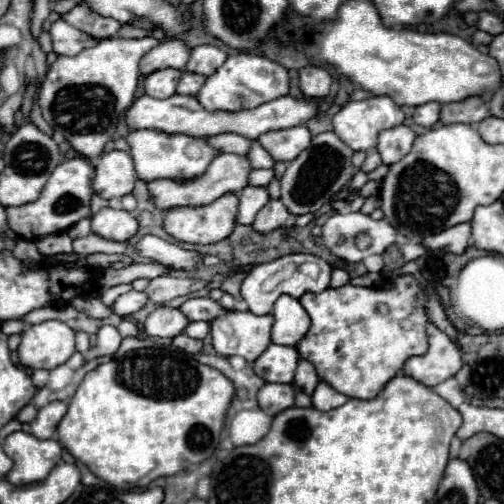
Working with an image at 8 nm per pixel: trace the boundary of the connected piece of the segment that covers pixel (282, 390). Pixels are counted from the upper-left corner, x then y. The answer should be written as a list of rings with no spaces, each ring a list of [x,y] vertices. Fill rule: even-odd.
[[[265,384],[257,394],[261,410],[265,410],[269,416],[279,414],[285,408],[293,406],[295,400],[295,388],[293,384]]]

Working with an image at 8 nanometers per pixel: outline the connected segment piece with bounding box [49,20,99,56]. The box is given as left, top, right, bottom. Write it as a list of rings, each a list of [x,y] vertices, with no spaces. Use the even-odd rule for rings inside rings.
[[[57,20],[51,24],[51,40],[53,40],[53,52],[55,54],[65,54],[65,56],[73,56],[79,54],[83,48],[89,48],[93,44],[97,44],[99,40],[79,32],[77,28],[73,28],[71,24]]]

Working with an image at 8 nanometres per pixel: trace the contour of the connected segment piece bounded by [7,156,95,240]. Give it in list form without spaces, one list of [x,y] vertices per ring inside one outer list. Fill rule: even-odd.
[[[75,156],[71,160],[63,160],[53,170],[41,196],[35,202],[29,202],[29,204],[17,206],[17,208],[7,208],[7,218],[9,218],[11,230],[15,230],[19,236],[23,236],[27,240],[35,240],[45,234],[69,230],[81,218],[91,216],[89,204],[91,204],[91,196],[93,196],[93,188],[91,188],[93,176],[95,176],[95,168],[87,158]]]

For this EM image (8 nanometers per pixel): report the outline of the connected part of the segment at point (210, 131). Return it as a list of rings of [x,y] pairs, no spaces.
[[[143,94],[133,102],[133,106],[129,106],[129,110],[125,114],[125,124],[129,130],[149,128],[149,130],[159,130],[159,132],[167,132],[167,134],[187,134],[187,136],[195,136],[195,138],[207,138],[207,136],[217,136],[223,132],[233,132],[233,134],[241,134],[249,140],[255,140],[269,130],[283,130],[283,128],[305,124],[309,118],[313,118],[317,114],[317,108],[321,104],[323,104],[323,100],[297,100],[291,96],[281,96],[277,100],[257,106],[253,110],[207,112],[195,96],[173,94],[165,100],[159,100],[159,98],[151,98],[151,96]]]

